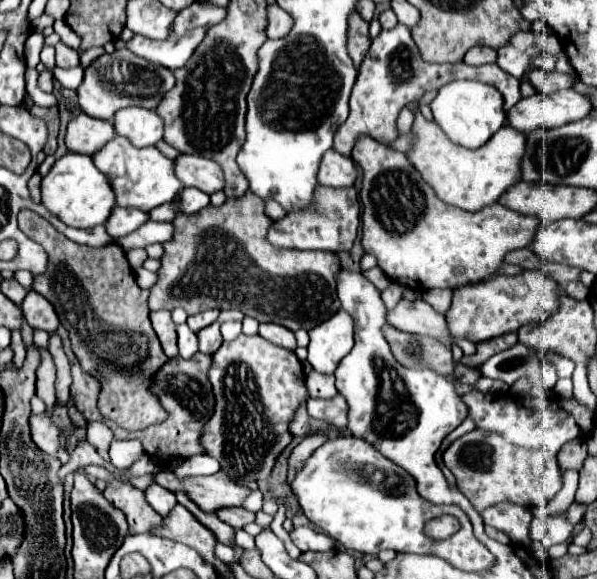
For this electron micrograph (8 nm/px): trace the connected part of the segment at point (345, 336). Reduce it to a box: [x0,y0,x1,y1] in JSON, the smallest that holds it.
[307,309,353,373]

